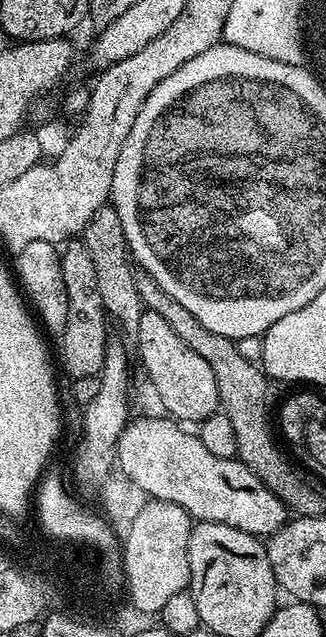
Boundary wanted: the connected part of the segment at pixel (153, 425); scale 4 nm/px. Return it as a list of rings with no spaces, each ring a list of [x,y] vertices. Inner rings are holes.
[[[168,417],[163,418],[133,418],[125,425],[116,446],[116,463],[119,470],[124,471],[148,497],[178,505],[187,515],[192,516],[193,520],[233,526],[234,529],[257,537],[270,536],[288,522],[290,512],[284,502],[274,497],[274,493],[270,493],[270,489],[266,489],[266,485],[262,485],[262,481],[258,481],[258,477],[254,477],[254,473],[250,473],[244,463],[237,458],[214,457],[214,453],[210,453],[210,449],[202,445],[199,434],[192,432],[191,435],[188,432],[191,430],[185,429],[179,422]]]

